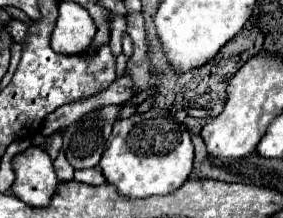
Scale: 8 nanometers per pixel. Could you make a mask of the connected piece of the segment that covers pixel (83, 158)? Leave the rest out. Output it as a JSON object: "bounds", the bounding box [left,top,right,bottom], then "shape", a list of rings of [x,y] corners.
{"bounds":[62,105,122,169],"shape":[[[106,105],[94,109],[90,111],[90,115],[78,119],[78,125],[70,125],[66,129],[66,133],[62,135],[62,149],[66,151],[66,159],[74,169],[88,169],[100,163],[106,141],[114,123],[118,121],[120,111],[122,105]]]}

